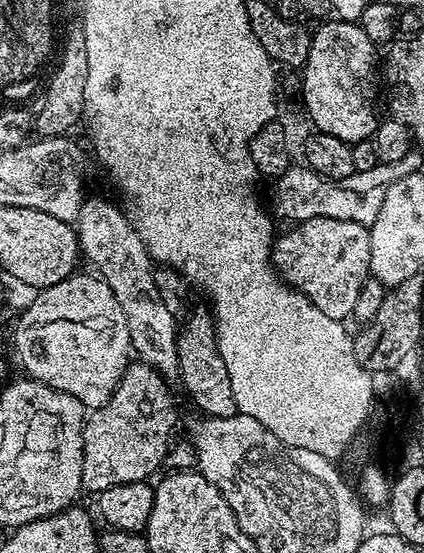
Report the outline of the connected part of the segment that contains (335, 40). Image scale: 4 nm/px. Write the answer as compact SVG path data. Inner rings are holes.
M329 18L312 33L311 50L307 54L307 62L303 69L305 81L301 88L305 91L305 108L313 119L313 128L323 134L331 134L331 138L339 138L350 146L374 135L379 123L379 116L373 109L373 99L379 96L379 54L378 49L367 38L360 23L340 18Z

